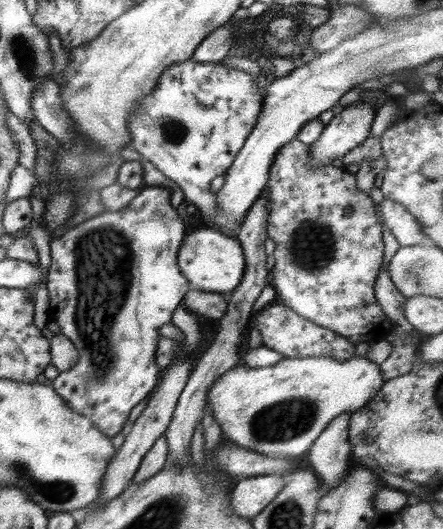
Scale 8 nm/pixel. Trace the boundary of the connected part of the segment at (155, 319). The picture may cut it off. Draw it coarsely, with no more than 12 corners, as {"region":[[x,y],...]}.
{"region":[[146,186],[51,240],[52,381],[113,438],[155,389],[193,287],[187,228]]}

